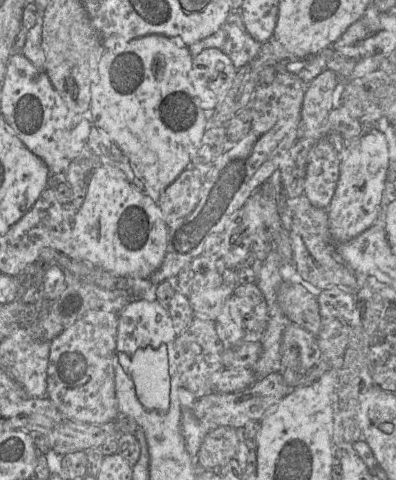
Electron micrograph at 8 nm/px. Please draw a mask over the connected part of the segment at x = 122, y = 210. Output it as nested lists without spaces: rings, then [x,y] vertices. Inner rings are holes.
[[[101,165],[91,174],[72,236],[78,255],[93,268],[121,278],[149,279],[164,260],[168,229],[156,202],[128,180],[109,175]]]

